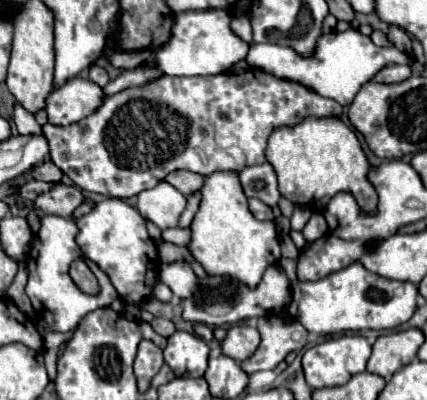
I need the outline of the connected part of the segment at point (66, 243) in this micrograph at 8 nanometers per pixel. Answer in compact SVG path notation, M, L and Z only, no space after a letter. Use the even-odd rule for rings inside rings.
M45 216L41 220L41 228L39 228L39 232L31 244L31 250L27 254L27 260L25 260L27 270L29 270L29 282L27 282L25 292L27 292L33 308L43 316L49 330L53 330L53 332L71 332L87 312L93 312L95 308L111 306L111 302L119 298L109 276L91 260L87 260L87 266L91 268L91 272L95 274L95 278L99 282L99 292L85 294L71 280L69 264L81 256L81 250L75 244L77 232L79 230L71 218Z

